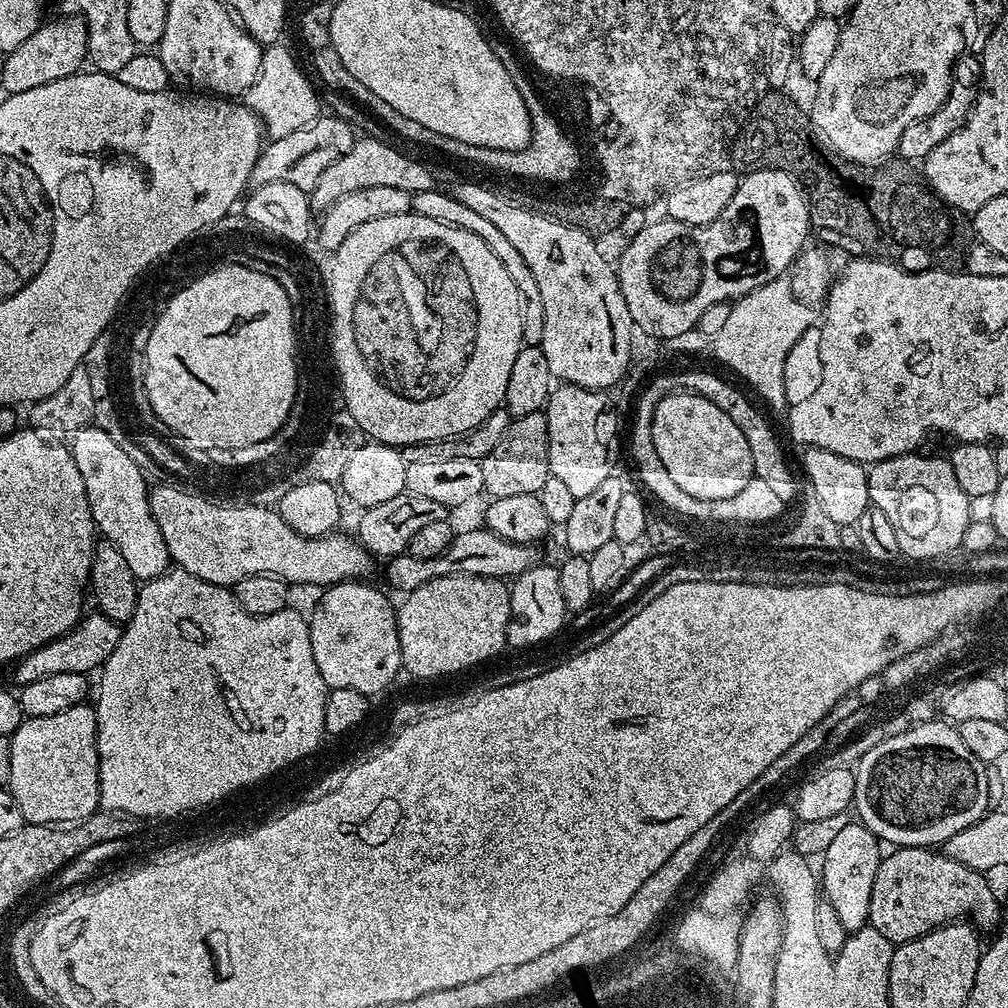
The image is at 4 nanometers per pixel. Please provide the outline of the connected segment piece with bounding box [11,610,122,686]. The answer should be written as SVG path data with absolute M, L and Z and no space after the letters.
M97 610L89 611L81 615L80 621L66 634L46 642L38 650L29 652L27 656L21 656L15 667L11 669L12 680L16 686L23 686L30 682L38 682L38 678L50 678L50 674L78 674L79 672L92 674L92 671L95 673L103 669L106 658L114 654L114 646L118 646L121 631L121 625L114 623L103 613Z

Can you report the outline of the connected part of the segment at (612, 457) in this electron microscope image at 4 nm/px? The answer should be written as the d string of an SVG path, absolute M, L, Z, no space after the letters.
M563 382L557 383L548 396L546 415L550 474L559 478L570 489L570 494L576 497L591 494L617 471L616 463L620 460L620 420L614 413L608 412L608 400L604 396L607 395L603 391Z

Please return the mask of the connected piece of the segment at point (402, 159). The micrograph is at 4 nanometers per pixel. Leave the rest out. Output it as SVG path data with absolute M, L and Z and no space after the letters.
M368 136L365 140L364 137L356 139L350 150L338 158L338 162L330 162L330 166L326 166L322 178L318 178L318 186L314 186L310 194L310 203L313 209L323 210L334 206L334 202L354 190L366 190L366 186L395 186L397 190L414 193L430 190L434 187L434 180L431 170L422 161L399 152L394 145L384 140Z

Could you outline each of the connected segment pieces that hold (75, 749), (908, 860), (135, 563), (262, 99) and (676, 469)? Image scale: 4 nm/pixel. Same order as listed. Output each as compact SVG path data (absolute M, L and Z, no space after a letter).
M85 702L62 714L24 719L10 738L7 787L29 824L67 826L93 816L101 807L95 707Z
M901 848L881 859L878 874L874 874L874 890L870 894L870 910L868 924L882 938L893 944L905 944L914 938L932 932L949 922L967 918L977 929L995 929L1002 919L1000 904L996 901L996 892L988 885L989 877L982 872L975 872L970 866L962 866L962 862L954 862L954 858L941 854L932 848Z
M89 426L78 430L70 441L70 451L75 465L78 466L78 472L82 476L91 516L94 518L97 531L103 536L103 539L116 547L118 554L122 554L123 560L129 564L130 570L134 570L137 581L153 580L155 576L162 576L169 571L170 557L166 538L162 538L162 530L158 530L158 522L152 513L149 481L139 466L134 464L133 459L114 442L114 438L110 438L108 428L96 427Z
M277 42L264 48L259 78L242 97L243 103L260 117L271 139L285 137L302 129L310 121L316 120L322 110L311 82L302 72L293 54L283 44Z
M690 391L664 396L654 410L652 433L654 450L658 450L658 458L662 458L664 472L674 478L676 491L684 492L693 501L732 500L739 492L747 490L748 483L753 483L754 465L746 437L742 430L738 430L738 426L734 426L734 421L731 420L730 414L726 414L726 410L718 410L718 406L714 406L714 402L706 398L695 396Z

